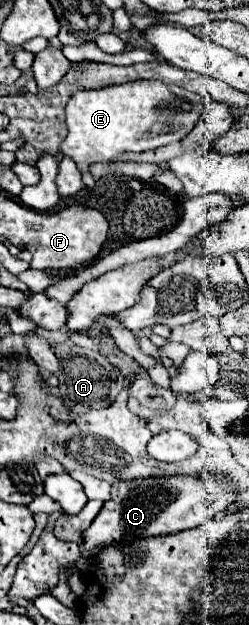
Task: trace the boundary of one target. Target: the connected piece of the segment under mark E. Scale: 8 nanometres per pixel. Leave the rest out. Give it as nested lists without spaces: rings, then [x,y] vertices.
[[[134,81],[102,89],[82,89],[66,105],[68,135],[60,153],[72,157],[76,165],[112,161],[122,151],[150,151],[186,137],[204,115],[208,101],[184,87],[160,81]]]

